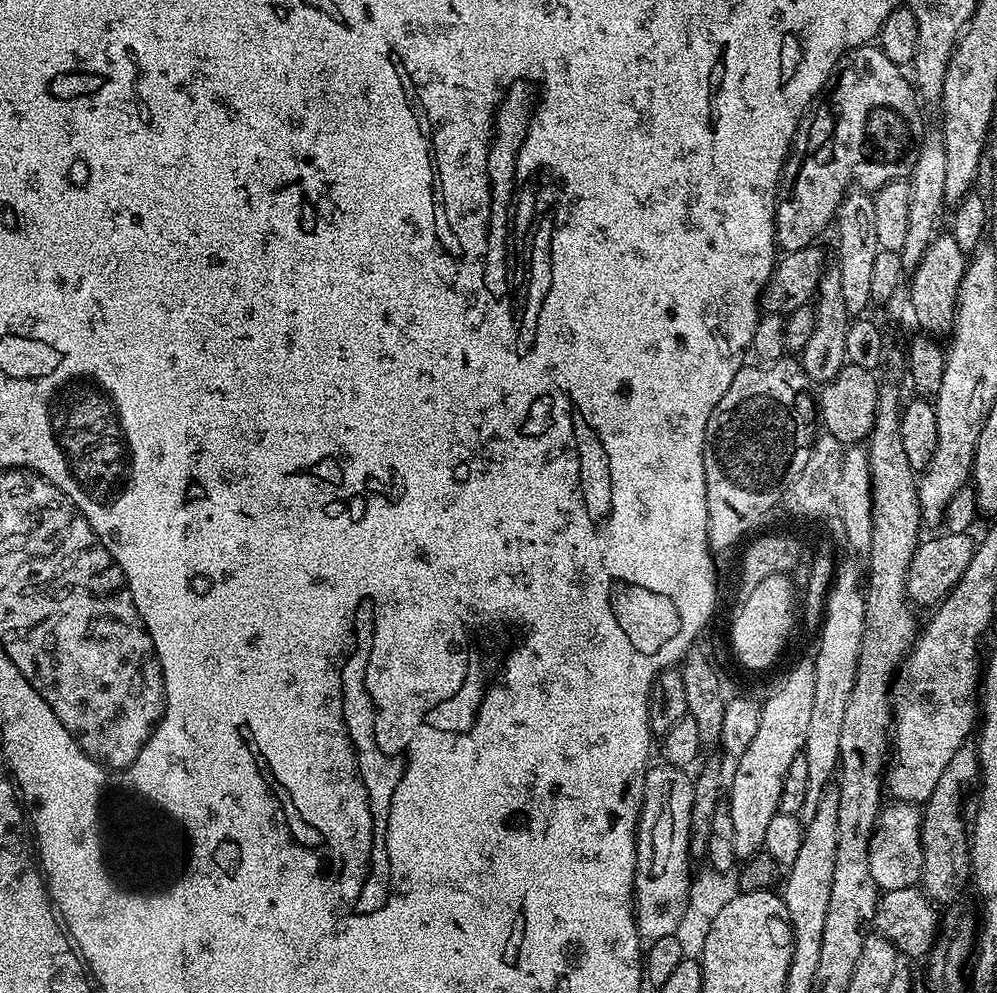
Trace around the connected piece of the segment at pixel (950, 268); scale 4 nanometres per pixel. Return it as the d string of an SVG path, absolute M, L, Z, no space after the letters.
M950 234L937 235L922 254L922 260L918 262L906 284L909 300L916 315L915 323L921 325L921 329L932 334L947 333L951 329L952 321L956 318L956 295L964 277L965 267L966 253L960 249L958 242Z

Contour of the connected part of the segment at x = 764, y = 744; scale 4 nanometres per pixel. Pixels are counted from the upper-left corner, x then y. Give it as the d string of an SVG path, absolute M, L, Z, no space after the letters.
M808 658L808 660L800 660L788 673L784 676L784 681L773 690L768 696L768 701L763 701L760 709L760 721L758 722L758 731L754 733L754 739L750 741L750 746L746 746L746 754L742 754L735 761L736 773L732 776L732 793L727 793L726 803L730 810L730 818L734 818L734 850L737 857L747 858L756 855L764 847L764 839L766 838L766 829L769 827L770 820L780 810L780 799L782 798L782 782L786 778L786 770L790 770L790 762L794 762L794 758L798 758L804 751L804 743L806 742L806 729L810 722L810 713L814 706L814 666L816 665L815 659Z

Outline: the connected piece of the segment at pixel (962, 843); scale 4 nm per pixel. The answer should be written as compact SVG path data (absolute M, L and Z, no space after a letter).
M965 742L950 758L946 770L934 786L934 794L924 801L920 818L920 841L922 842L922 874L920 884L929 900L937 905L948 904L964 887L970 884L970 824L964 820L964 803L968 791L981 783L980 754L977 745Z

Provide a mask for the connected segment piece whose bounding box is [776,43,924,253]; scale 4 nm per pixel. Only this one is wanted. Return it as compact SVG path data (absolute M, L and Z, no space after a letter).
M875 43L861 44L841 56L831 78L809 104L796 127L796 136L792 139L780 186L776 190L776 247L781 253L809 247L819 232L827 228L829 231L842 198L853 185L872 194L886 182L903 180L911 173L924 124L920 121L921 105L913 81L900 72L903 72L901 65L890 62Z

